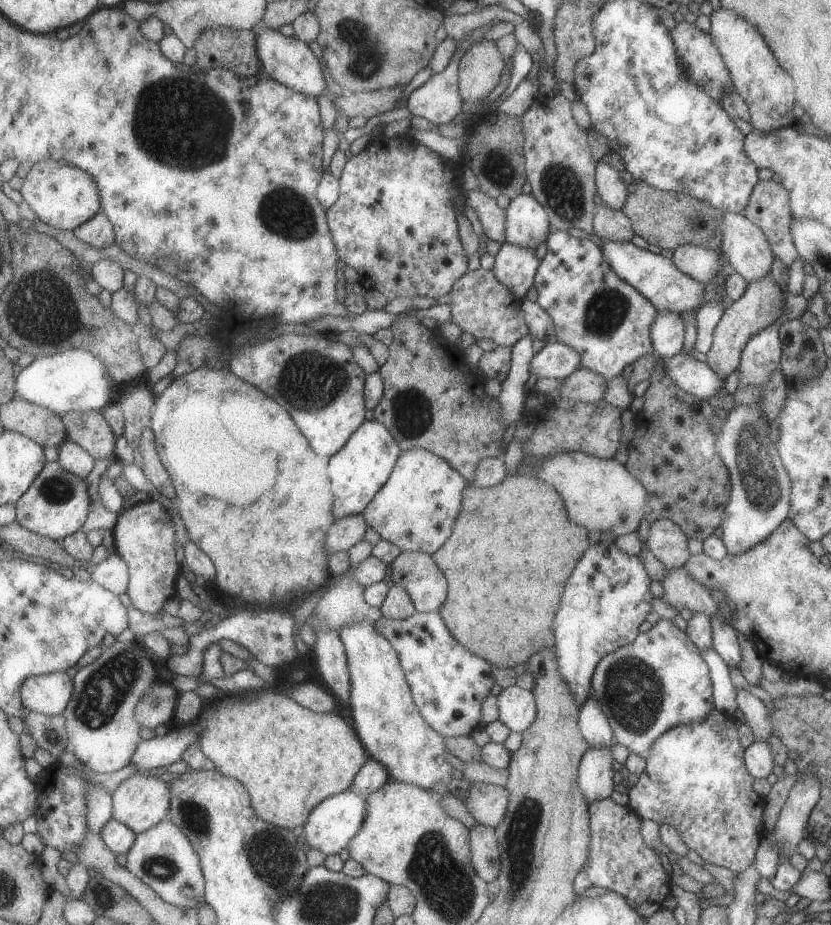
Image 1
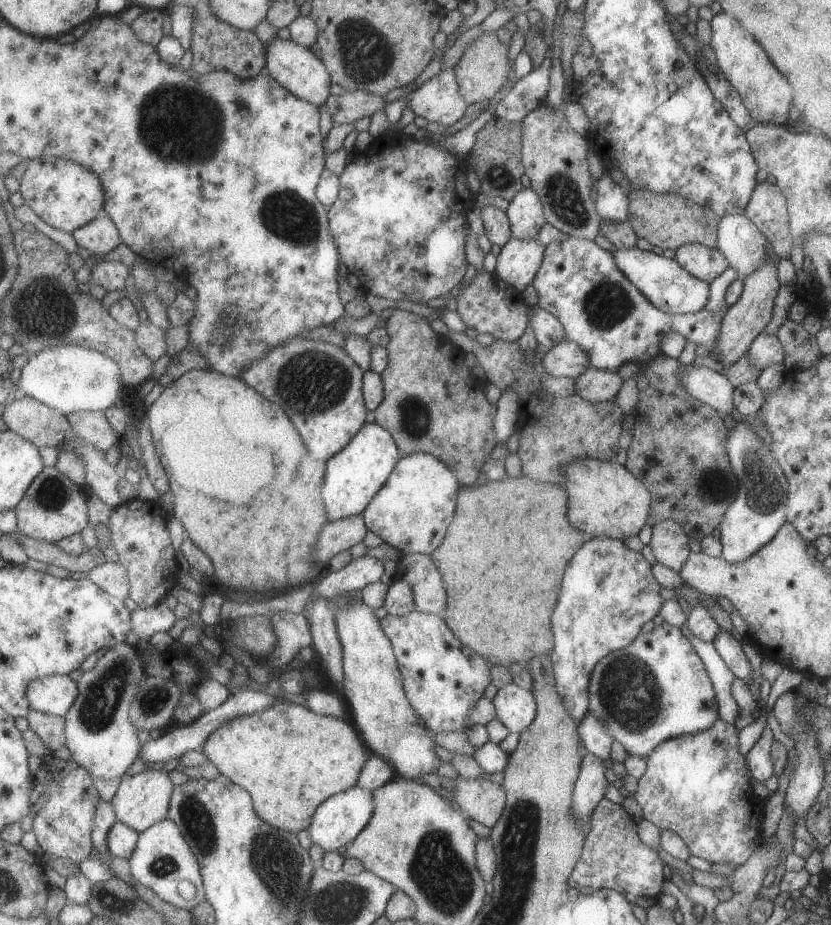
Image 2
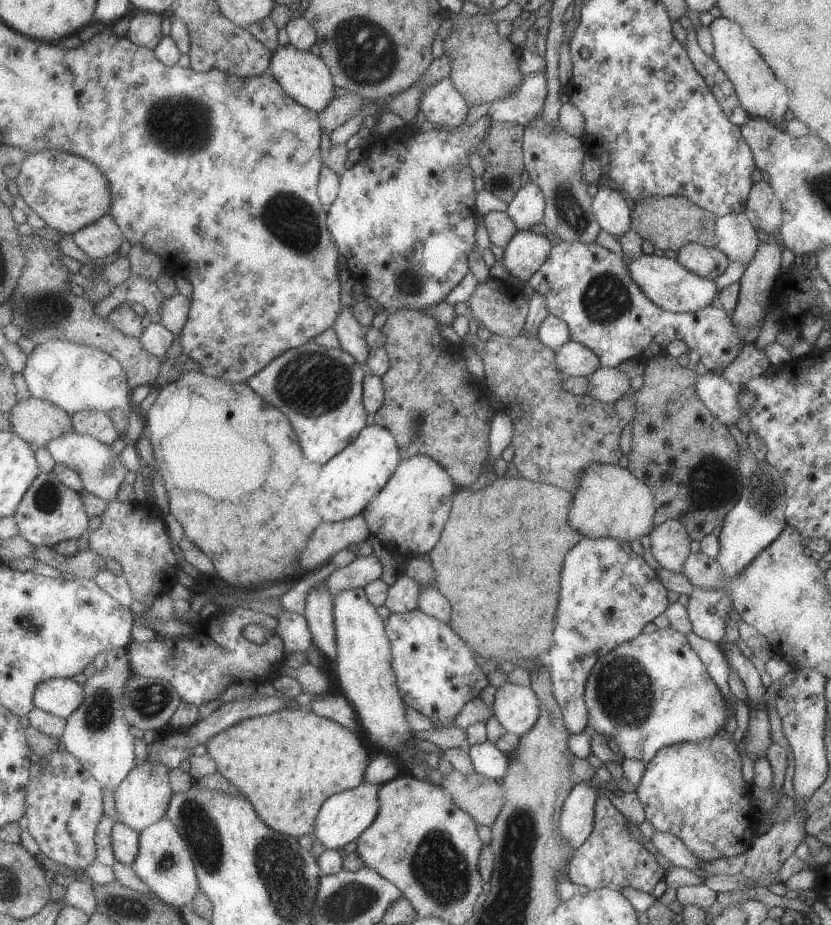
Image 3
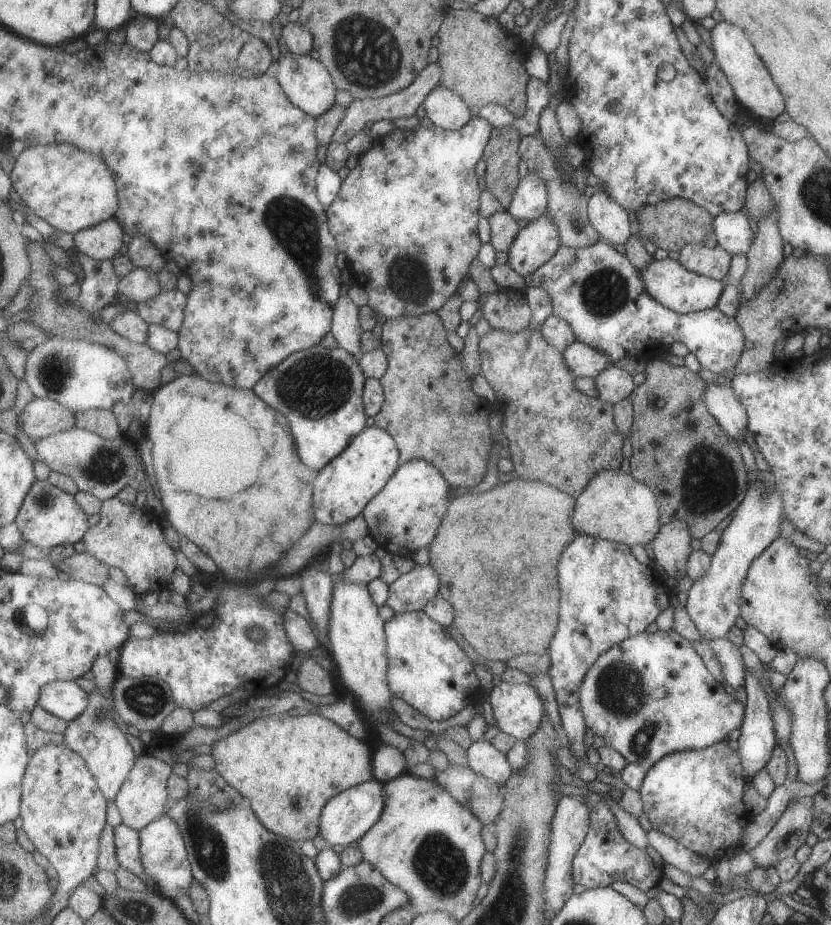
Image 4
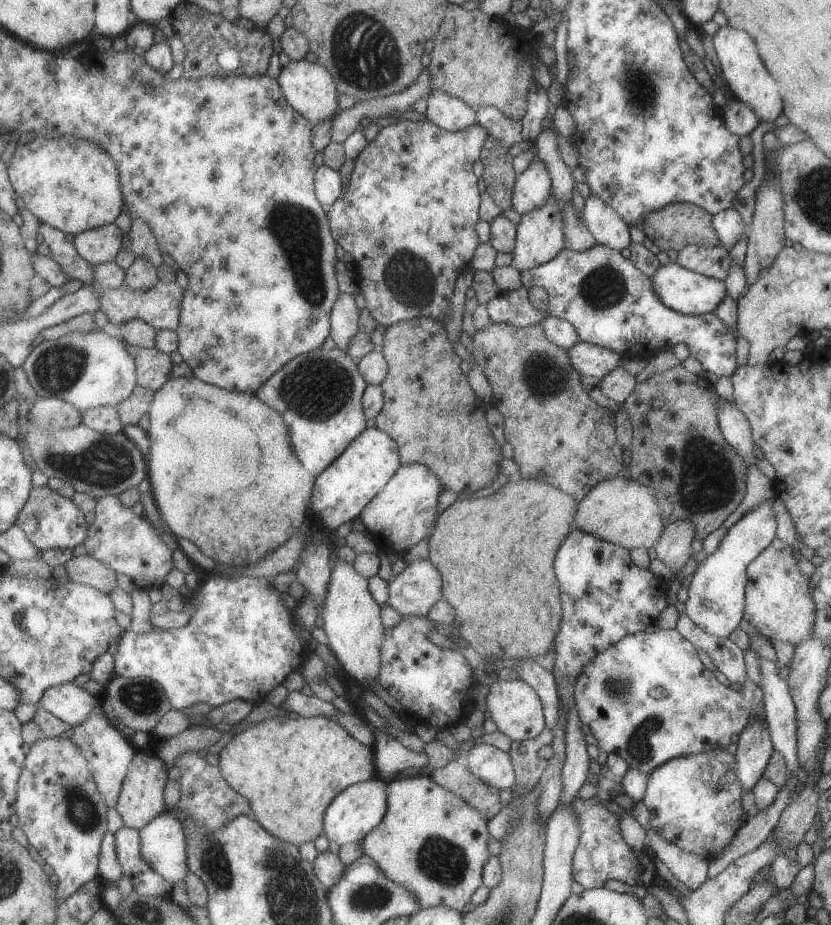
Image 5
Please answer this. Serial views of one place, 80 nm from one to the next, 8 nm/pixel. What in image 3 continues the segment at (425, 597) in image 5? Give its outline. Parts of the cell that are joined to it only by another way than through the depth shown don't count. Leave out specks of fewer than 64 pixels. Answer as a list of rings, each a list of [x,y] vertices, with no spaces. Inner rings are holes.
[[[399,573],[396,581],[388,586],[384,605],[390,613],[406,613],[416,608],[420,584]]]

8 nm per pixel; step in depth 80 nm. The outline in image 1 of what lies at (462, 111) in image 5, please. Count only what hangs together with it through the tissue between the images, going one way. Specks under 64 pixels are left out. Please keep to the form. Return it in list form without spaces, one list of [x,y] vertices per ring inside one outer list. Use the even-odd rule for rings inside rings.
[[[475,43],[465,48],[457,46],[442,72],[433,73],[421,86],[412,90],[405,102],[411,116],[422,116],[431,128],[447,124],[464,110],[458,91],[458,64],[461,55]]]

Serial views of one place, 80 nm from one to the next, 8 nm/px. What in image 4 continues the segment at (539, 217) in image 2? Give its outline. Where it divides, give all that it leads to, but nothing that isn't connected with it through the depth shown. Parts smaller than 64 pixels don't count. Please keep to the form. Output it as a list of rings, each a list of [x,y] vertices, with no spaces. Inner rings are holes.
[[[527,173],[518,182],[510,205],[506,211],[517,221],[525,222],[537,220],[546,212],[547,193],[544,182],[534,175]]]

